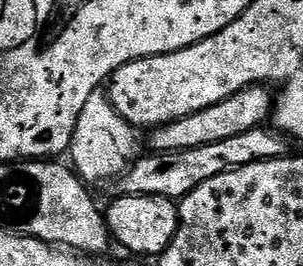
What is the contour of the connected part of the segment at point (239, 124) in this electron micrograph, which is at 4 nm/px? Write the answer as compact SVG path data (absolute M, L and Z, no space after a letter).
M265 85L249 86L223 102L206 106L200 112L184 116L175 122L166 122L162 126L153 127L149 149L157 152L180 152L188 148L201 148L204 144L220 144L220 140L232 140L232 136L240 136L240 132L252 132L263 125L262 122L271 117L272 94Z

